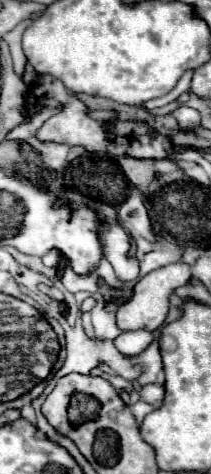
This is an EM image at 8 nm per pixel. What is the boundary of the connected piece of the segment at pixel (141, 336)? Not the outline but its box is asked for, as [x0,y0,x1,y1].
[113,330,151,356]

